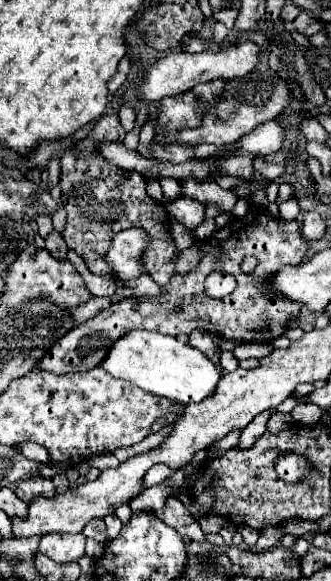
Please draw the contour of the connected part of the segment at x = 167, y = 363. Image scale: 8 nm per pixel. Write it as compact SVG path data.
M132 330L124 338L116 340L108 358L100 364L108 374L120 380L128 380L150 394L168 398L172 404L192 404L202 402L204 398L216 392L216 384L222 378L220 368L200 350L192 348L190 344L178 342L174 336L166 336L160 332L148 330Z

